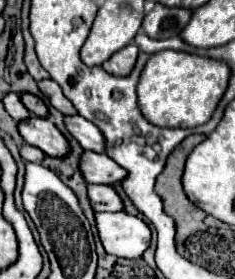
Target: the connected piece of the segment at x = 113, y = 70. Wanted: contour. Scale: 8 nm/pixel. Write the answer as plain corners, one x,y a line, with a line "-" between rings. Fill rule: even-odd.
135,43
125,45
123,49
119,49
117,53
113,53
113,57
109,57
101,67
111,73
111,75
129,75
129,71
135,65
135,59
139,55
139,49

